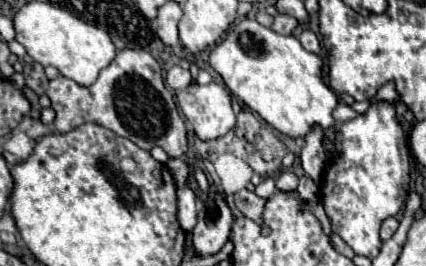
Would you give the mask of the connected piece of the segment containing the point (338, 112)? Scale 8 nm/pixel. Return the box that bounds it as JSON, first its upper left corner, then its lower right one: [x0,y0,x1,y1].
[333,102,357,124]

